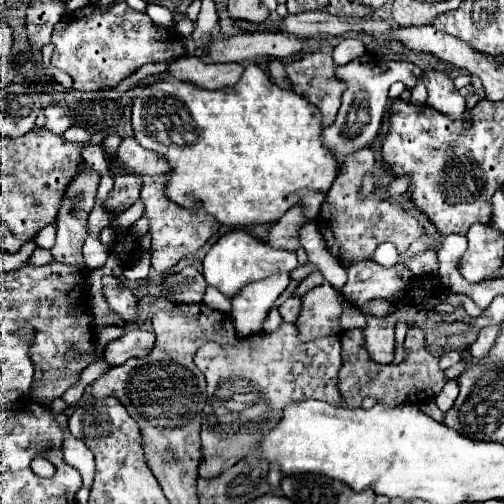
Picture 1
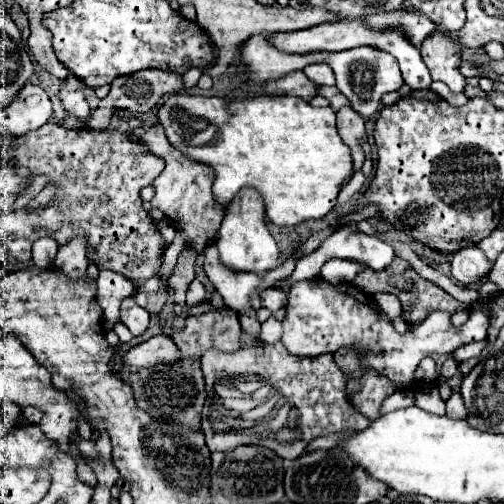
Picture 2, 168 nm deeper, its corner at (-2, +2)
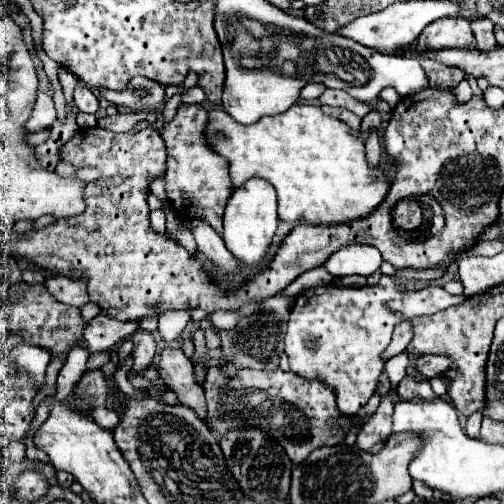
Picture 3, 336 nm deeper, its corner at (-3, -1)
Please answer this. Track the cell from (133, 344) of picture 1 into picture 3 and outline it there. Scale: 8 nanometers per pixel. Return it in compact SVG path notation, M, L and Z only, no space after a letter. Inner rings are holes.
M166 347L160 355L158 371L162 381L168 385L170 391L176 393L178 401L192 411L196 411L198 419L204 423L208 421L206 415L206 401L204 401L204 389L194 377L194 365L192 361L184 355L182 349L176 347Z

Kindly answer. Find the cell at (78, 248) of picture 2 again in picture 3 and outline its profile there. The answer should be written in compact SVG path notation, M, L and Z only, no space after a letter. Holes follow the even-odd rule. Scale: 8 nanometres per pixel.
M52 277L46 281L46 287L48 291L60 301L60 303L66 303L70 307L82 307L86 305L90 299L88 299L88 293L86 293L86 283L82 283L84 279L68 279L68 277Z

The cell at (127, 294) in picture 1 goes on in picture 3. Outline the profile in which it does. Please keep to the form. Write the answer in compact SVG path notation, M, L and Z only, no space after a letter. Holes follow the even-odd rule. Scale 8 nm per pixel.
M136 331L132 335L132 369L128 375L140 375L142 371L146 371L148 367L152 367L154 355L156 355L156 343L150 337L150 333L144 331Z

